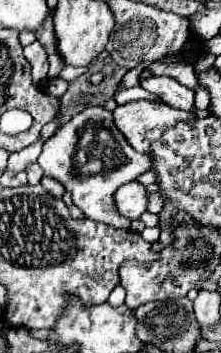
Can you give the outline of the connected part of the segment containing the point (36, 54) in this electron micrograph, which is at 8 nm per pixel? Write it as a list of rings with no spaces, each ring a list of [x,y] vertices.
[[[36,40],[34,44],[30,44],[30,46],[24,48],[24,56],[26,56],[26,60],[28,60],[30,66],[32,66],[34,82],[42,88],[44,82],[46,82],[46,74],[48,74],[48,58],[46,58],[44,48],[42,48],[40,42]]]

